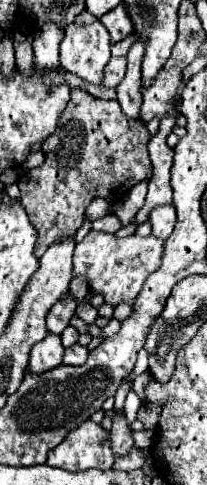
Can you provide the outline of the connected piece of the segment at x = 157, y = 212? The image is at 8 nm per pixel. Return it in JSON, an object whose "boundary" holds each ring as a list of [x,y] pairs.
{"boundary":[[[159,206],[149,214],[149,220],[153,226],[153,236],[165,240],[171,236],[171,230],[175,230],[175,208]]]}

